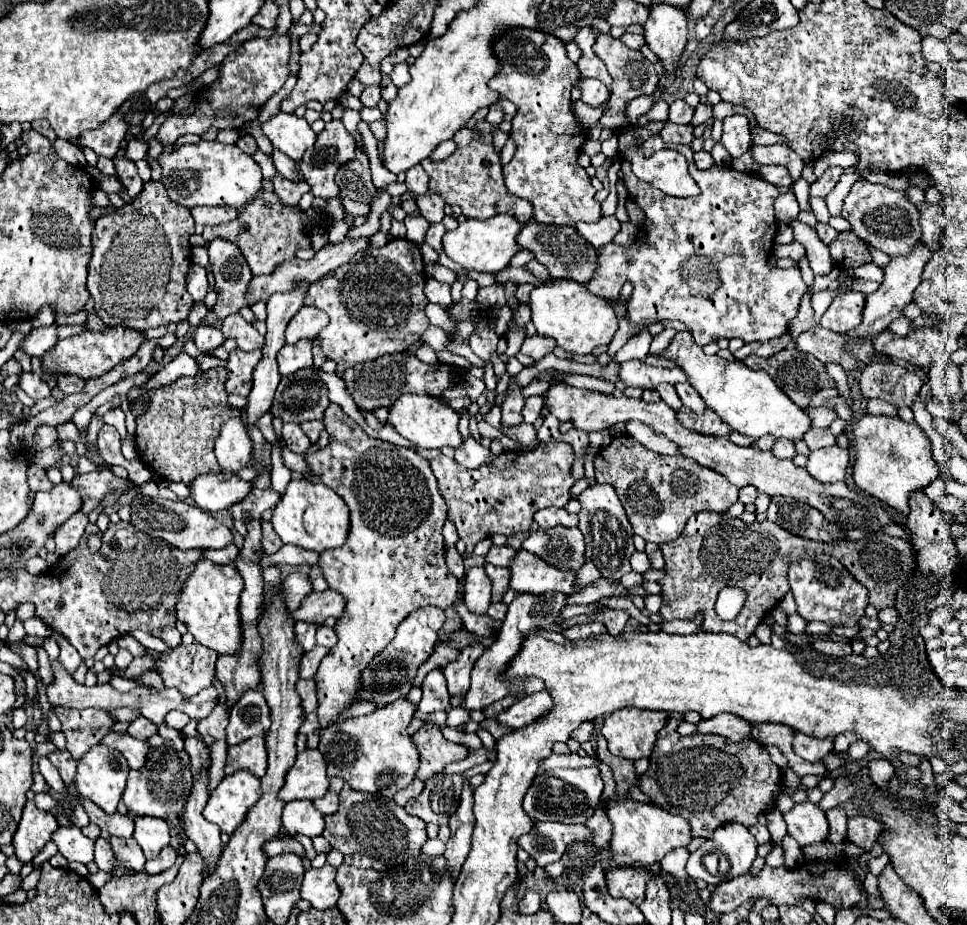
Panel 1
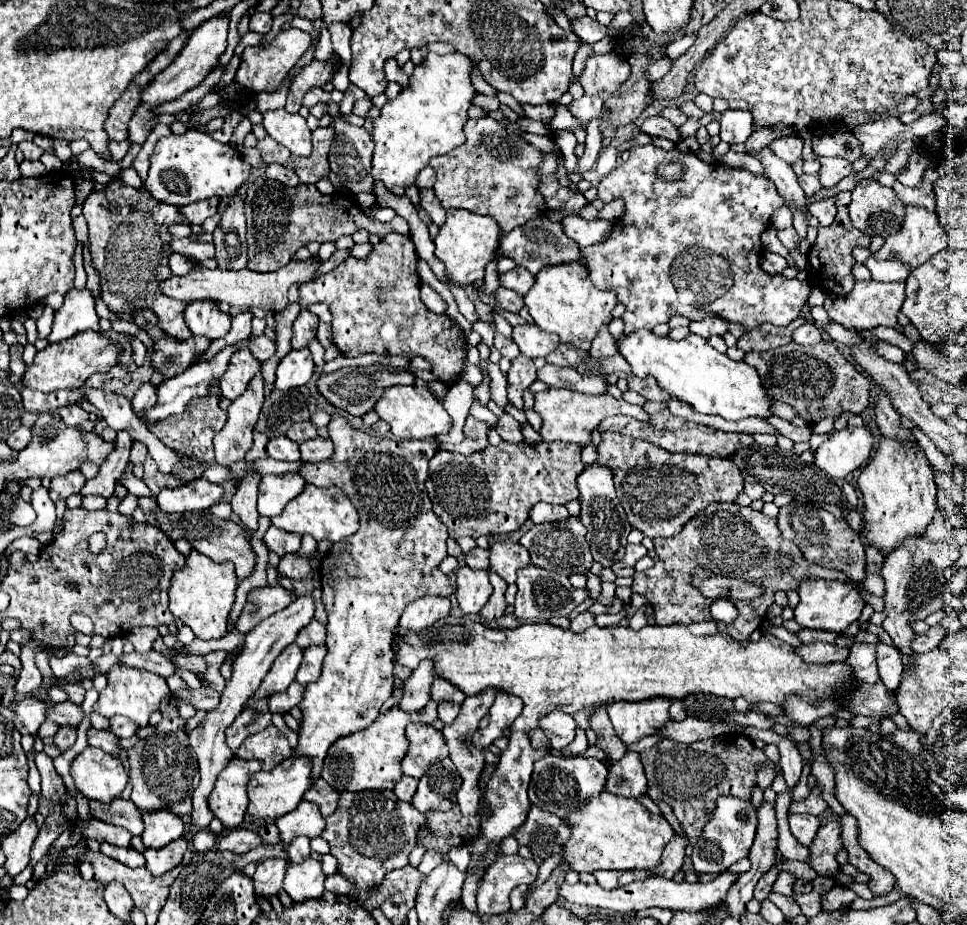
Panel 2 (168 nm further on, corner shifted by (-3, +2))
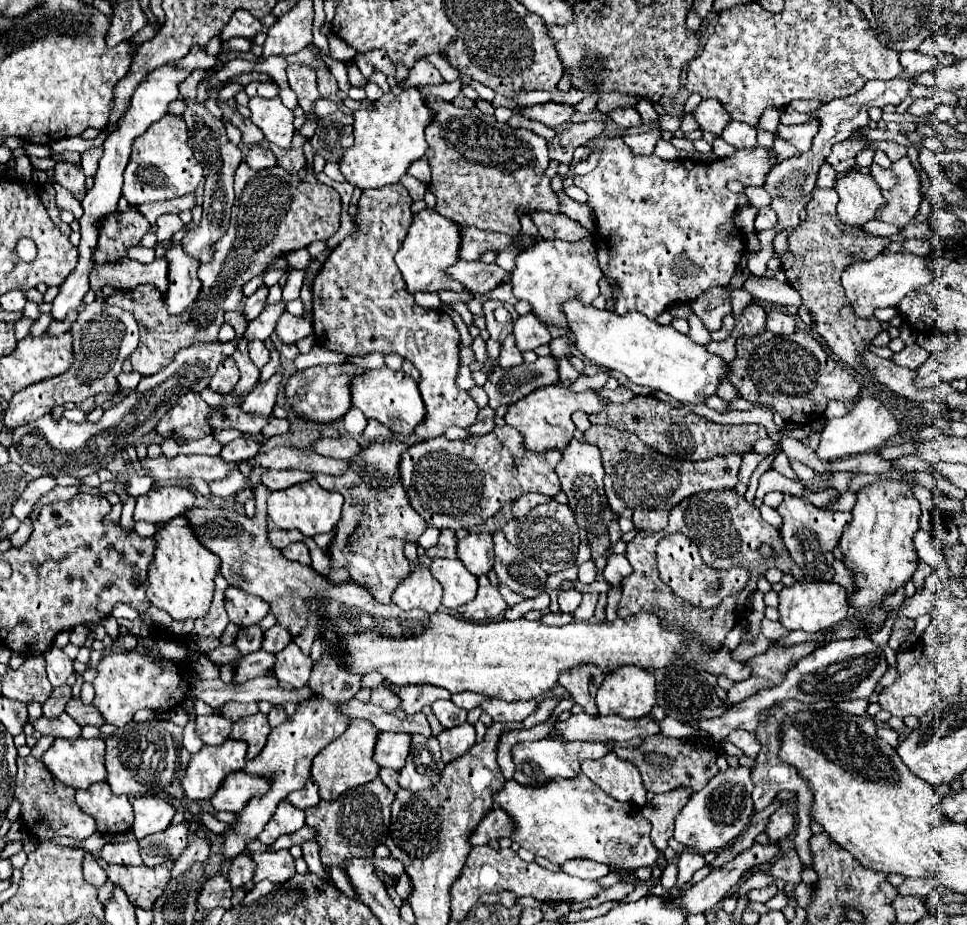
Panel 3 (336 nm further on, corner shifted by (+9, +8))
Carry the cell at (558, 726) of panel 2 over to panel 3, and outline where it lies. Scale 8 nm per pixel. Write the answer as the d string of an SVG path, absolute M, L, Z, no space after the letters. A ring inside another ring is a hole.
M489 699L481 707L493 717L493 721L521 723L521 721L525 721L537 709L537 701L507 703L507 701L499 701L499 699Z

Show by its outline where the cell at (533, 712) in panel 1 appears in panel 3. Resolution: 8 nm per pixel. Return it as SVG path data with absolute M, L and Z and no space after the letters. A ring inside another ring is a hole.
M463 723L453 729L445 729L439 737L441 755L445 763L451 763L453 759L461 757L473 743L475 743L475 727L469 723Z

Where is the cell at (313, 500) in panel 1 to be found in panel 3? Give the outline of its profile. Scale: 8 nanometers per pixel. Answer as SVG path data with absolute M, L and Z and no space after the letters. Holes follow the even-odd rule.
M315 479L299 483L283 491L271 491L267 499L267 515L277 529L299 529L301 533L315 537L317 533L329 533L341 519L343 497L335 491L325 491Z

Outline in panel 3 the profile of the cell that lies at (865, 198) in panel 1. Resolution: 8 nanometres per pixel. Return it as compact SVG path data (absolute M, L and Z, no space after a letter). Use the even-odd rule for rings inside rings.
M849 171L843 179L837 181L835 189L839 193L837 217L845 225L863 227L875 217L875 211L883 205L881 189L871 175Z

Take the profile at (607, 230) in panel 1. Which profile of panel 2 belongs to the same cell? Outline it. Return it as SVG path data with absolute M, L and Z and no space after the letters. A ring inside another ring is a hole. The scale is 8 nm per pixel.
M569 215L569 217L565 217L561 221L561 227L563 227L565 235L579 245L579 249L585 249L589 245L603 243L603 239L607 239L611 235L613 223L603 221L603 219L585 221L585 219L577 217L577 215Z

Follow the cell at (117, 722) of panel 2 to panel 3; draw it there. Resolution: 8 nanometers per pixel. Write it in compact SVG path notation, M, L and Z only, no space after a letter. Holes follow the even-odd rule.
M71 699L67 705L67 713L79 721L79 725L95 725L101 727L105 723L103 715L99 713L99 709L95 709L95 705L83 705L79 699Z

